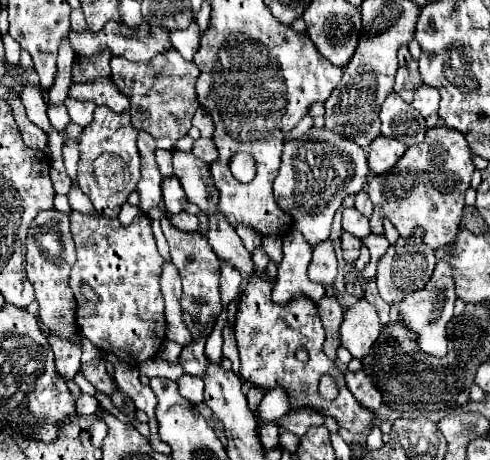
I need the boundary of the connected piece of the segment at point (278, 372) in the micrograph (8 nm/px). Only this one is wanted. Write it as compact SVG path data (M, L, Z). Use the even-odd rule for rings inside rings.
M259 275L257 279L249 279L245 283L245 293L239 301L239 311L235 319L235 339L241 357L241 377L265 389L283 387L291 397L291 407L311 407L321 411L323 415L335 417L339 425L349 431L363 431L371 423L373 413L363 409L355 401L355 397L345 385L345 375L323 353L325 329L321 325L315 303L305 297L299 297L291 305L277 305L271 301L271 289L273 279L267 279L265 275ZM299 349L305 349L309 355L305 363L295 357ZM323 375L331 375L339 387L339 395L333 401L323 399L319 393L319 379Z

